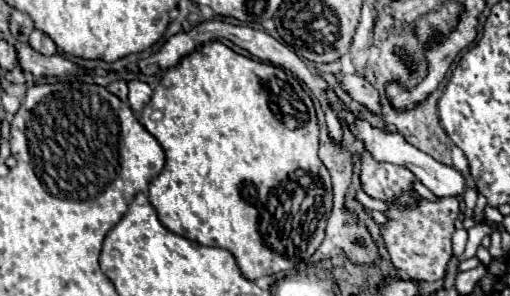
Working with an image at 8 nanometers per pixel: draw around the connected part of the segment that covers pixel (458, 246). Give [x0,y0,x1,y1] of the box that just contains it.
[452,228,468,258]

